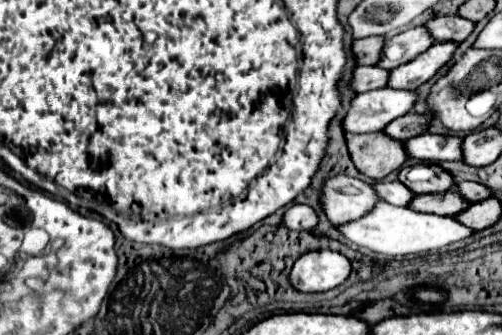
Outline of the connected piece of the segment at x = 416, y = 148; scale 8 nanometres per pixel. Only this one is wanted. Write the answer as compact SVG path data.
M423 133L405 141L409 157L419 161L461 161L461 135L431 135Z

